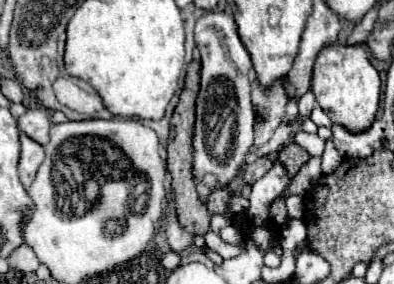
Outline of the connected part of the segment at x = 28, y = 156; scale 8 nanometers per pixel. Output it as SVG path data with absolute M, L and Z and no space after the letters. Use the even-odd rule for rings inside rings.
M21 135L21 159L19 159L19 181L21 185L27 189L33 179L35 173L39 169L39 165L45 159L45 151L39 143L35 143L33 139L29 139L27 135Z

